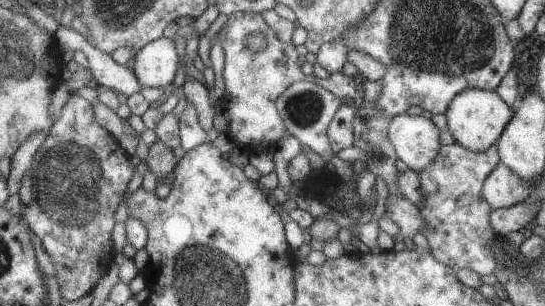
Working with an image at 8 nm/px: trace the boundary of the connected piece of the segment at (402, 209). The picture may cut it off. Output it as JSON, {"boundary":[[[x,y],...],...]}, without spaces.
{"boundary":[[[402,195],[397,198],[388,198],[385,204],[384,217],[394,222],[400,228],[397,236],[392,237],[394,242],[408,238],[417,232],[423,232],[423,222],[419,215],[418,207],[414,206]]]}

